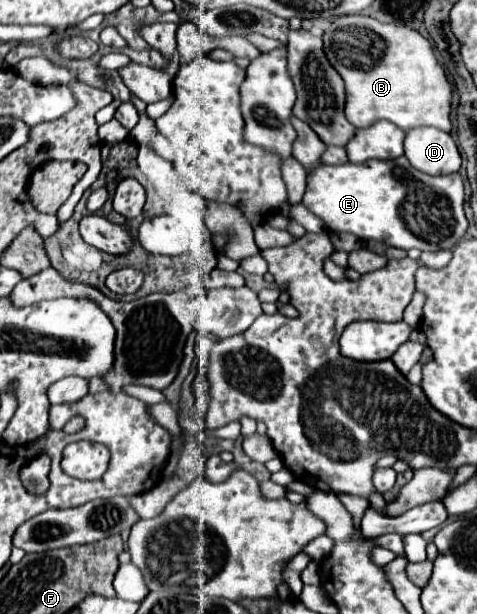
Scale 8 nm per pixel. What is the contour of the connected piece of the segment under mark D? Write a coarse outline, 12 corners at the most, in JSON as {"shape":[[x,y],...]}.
{"shape":[[435,127],[407,131],[405,157],[429,175],[461,167],[453,137]]}

